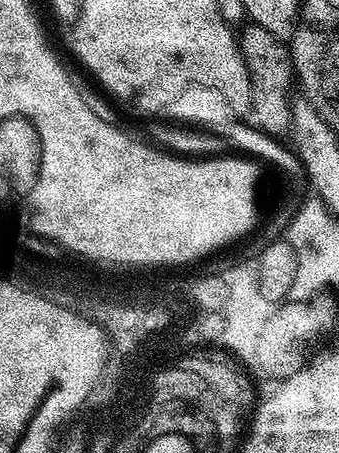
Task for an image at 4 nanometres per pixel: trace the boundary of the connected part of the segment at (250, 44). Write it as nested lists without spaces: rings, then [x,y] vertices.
[[[254,23],[244,24],[243,27],[243,30],[238,30],[237,44],[245,59],[247,74],[251,76],[250,120],[256,128],[266,133],[286,134],[291,120],[287,88],[293,85],[293,66],[288,46],[280,38],[265,31],[265,27]]]

